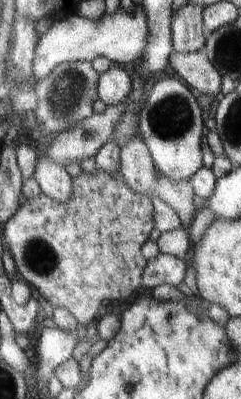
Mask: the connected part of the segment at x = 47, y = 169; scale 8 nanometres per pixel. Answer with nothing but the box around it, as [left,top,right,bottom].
[35,156,75,203]

